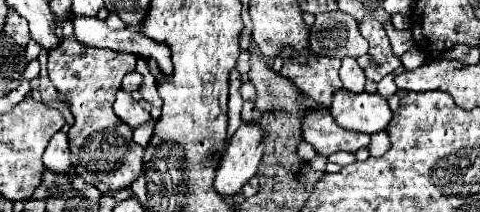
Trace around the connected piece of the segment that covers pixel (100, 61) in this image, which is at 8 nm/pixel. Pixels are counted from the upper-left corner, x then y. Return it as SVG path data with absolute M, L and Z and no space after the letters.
M75 36L63 38L61 46L49 54L49 78L59 92L67 94L71 112L75 116L75 124L67 134L71 158L73 158L73 170L87 184L93 184L101 192L115 192L115 190L127 188L143 172L143 148L133 142L133 130L129 130L129 126L125 126L113 112L113 102L115 102L117 90L121 88L121 80L125 74L135 70L135 62L137 58L133 58L133 54L121 54L105 48L91 48L77 42Z

